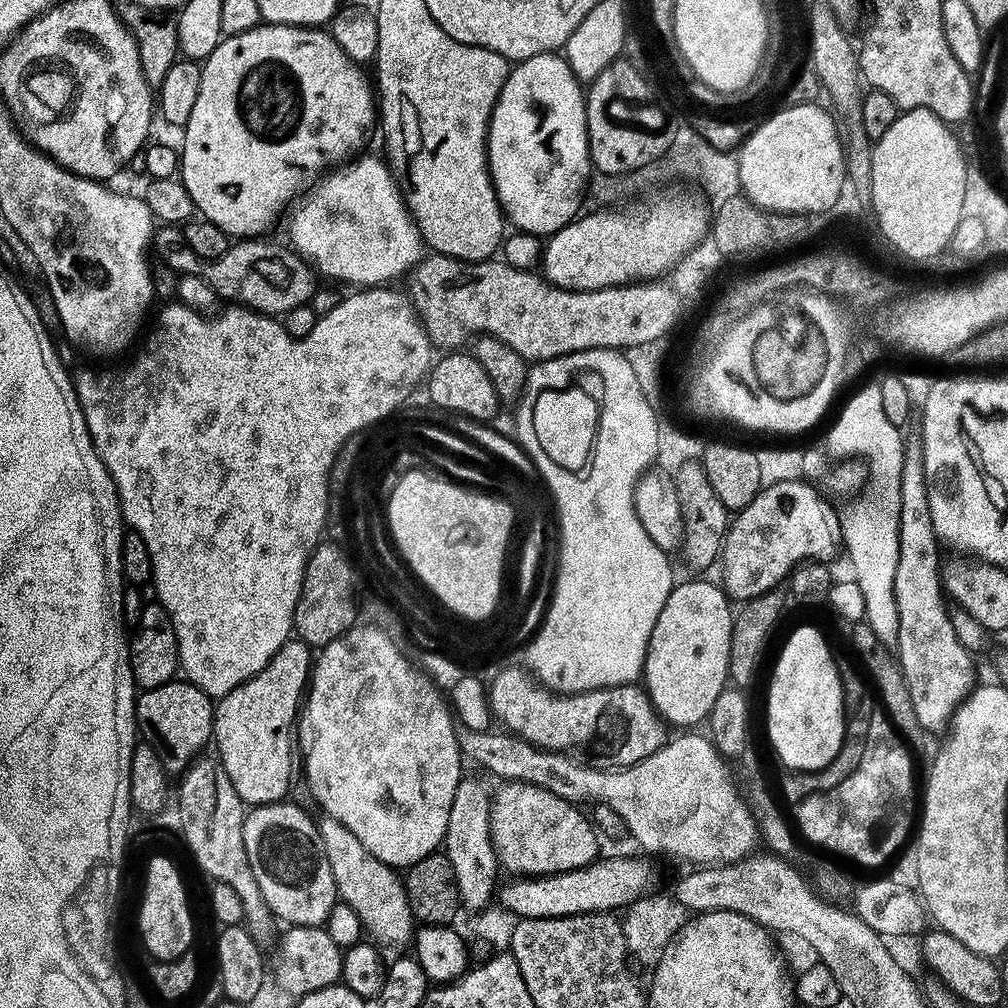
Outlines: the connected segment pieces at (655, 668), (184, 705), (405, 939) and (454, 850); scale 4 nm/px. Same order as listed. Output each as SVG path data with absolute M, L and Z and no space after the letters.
M688 580L685 584L677 583L672 593L658 614L658 622L650 636L648 656L644 660L642 684L653 706L669 725L696 724L707 721L718 694L722 694L729 683L728 663L730 662L730 638L734 608L725 589L719 583L711 584L708 580Z
M173 678L165 682L162 686L155 686L154 689L146 689L143 690L137 695L136 698L136 727L138 729L139 735L142 737L143 743L149 744L149 746L154 749L154 751L158 754L158 758L162 762L162 766L164 769L169 772L169 774L180 774L183 773L186 768L197 757L201 755L205 750L204 747L209 747L210 741L213 739L212 735L212 718L214 715L214 700L213 697L208 696L202 689L196 684L188 683L187 679L184 678Z
M321 815L316 820L316 829L322 838L322 850L326 850L326 862L330 862L330 874L334 874L337 897L358 914L365 933L385 949L411 945L414 921L401 873L396 873L391 863L374 858L374 854L370 854L338 818Z
M466 776L460 780L458 789L455 790L453 805L450 806L450 817L442 845L454 869L461 905L472 912L479 912L489 907L497 887L496 852L489 837L491 793L491 789L476 778Z

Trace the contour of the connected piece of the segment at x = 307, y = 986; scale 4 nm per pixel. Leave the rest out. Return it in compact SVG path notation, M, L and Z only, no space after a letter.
M297 924L285 929L276 944L273 960L272 958L270 960L270 972L277 986L299 998L314 990L322 990L340 980L344 953L334 942L334 938L330 938L327 927L311 928Z

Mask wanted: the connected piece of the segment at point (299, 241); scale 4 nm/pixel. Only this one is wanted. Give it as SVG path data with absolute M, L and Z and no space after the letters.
M357 155L348 162L353 164L345 163L336 170L341 172L333 171L328 174L333 176L325 175L325 180L320 185L317 183L295 205L296 213L288 220L287 243L293 252L313 265L321 277L329 276L330 279L341 280L344 284L356 284L352 286L384 286L392 282L388 280L396 280L400 275L401 279L411 272L425 255L426 245L420 239L420 232L416 229L407 206L404 205L404 198L400 195L400 188L391 168L381 157L379 160L376 156L364 155Z

